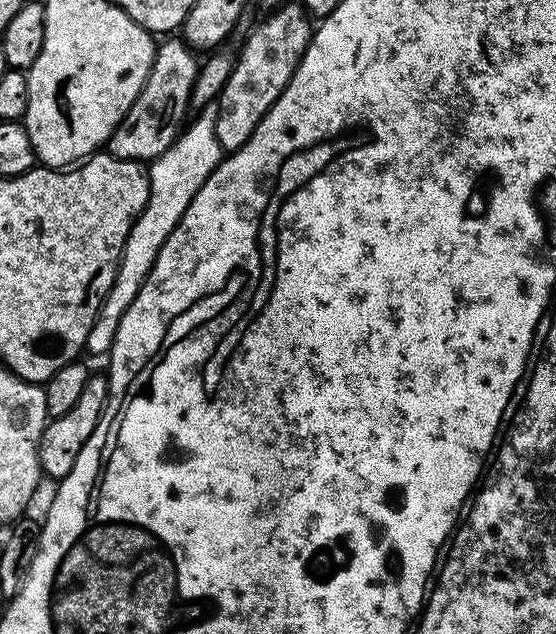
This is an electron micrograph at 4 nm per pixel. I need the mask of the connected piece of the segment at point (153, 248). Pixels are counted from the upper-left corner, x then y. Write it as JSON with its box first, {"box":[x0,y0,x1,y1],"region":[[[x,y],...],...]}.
{"box":[85,102,223,356],"region":[[[211,102],[192,116],[191,122],[178,135],[177,140],[155,160],[155,167],[161,175],[150,174],[149,200],[143,213],[129,230],[121,260],[117,262],[115,281],[107,297],[101,302],[99,313],[91,325],[91,333],[87,333],[85,351],[88,354],[108,356],[119,321],[123,321],[123,313],[127,313],[131,301],[135,301],[139,289],[147,281],[159,249],[163,249],[167,237],[175,229],[175,225],[179,225],[183,213],[187,213],[187,205],[191,205],[195,193],[203,189],[207,177],[211,177],[213,170],[221,164],[223,152],[215,133],[216,120],[217,105],[216,102]]]}

